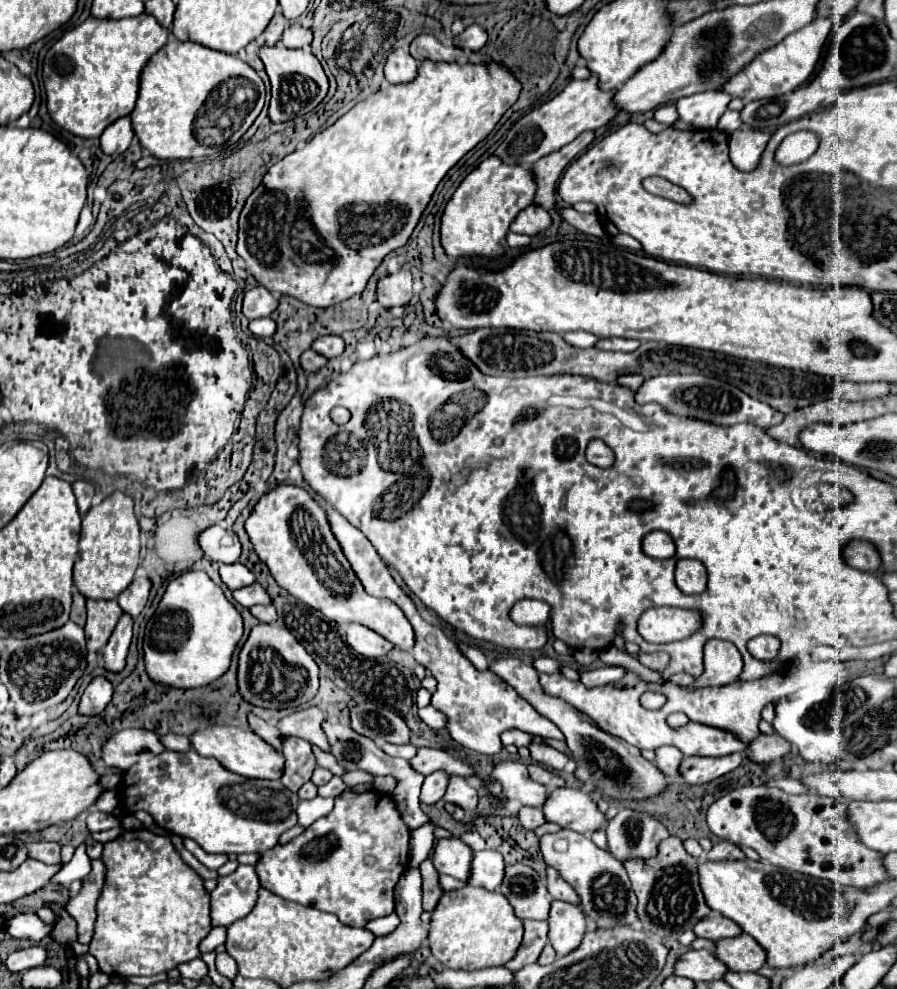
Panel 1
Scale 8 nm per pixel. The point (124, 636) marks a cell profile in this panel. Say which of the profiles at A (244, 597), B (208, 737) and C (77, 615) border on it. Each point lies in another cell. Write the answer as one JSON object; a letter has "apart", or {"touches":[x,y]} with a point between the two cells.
{"A":"apart","B":"apart","C":"apart"}

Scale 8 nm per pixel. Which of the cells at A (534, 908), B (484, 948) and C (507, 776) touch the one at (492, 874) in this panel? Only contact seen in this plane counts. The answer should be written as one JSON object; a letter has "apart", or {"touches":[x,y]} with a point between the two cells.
{"A":{"touches":[503,878]},"B":{"touches":[482,888]},"C":"apart"}

